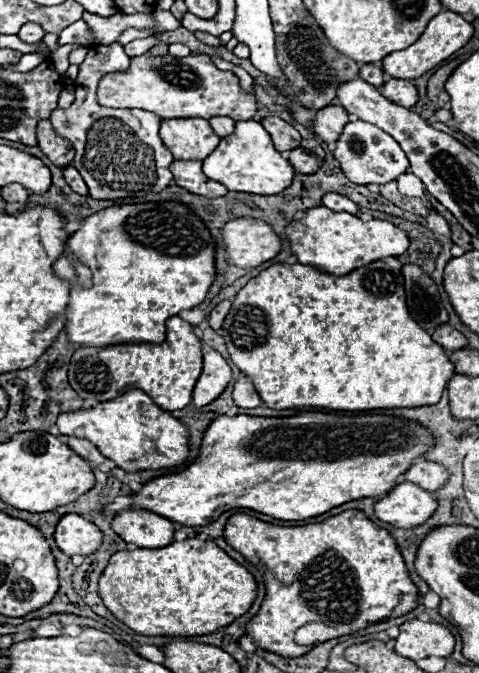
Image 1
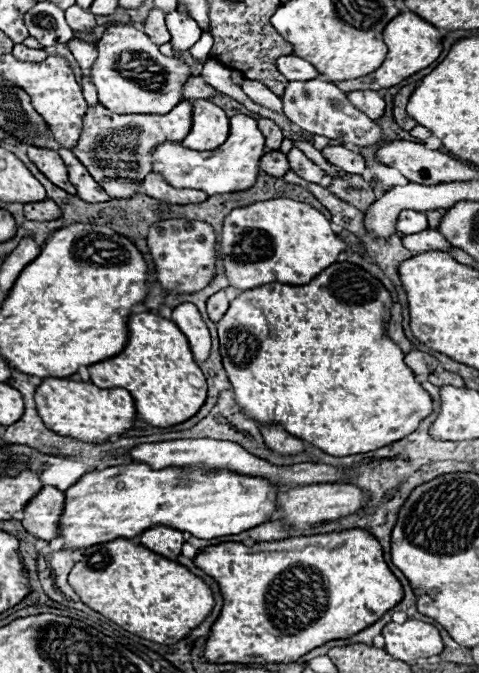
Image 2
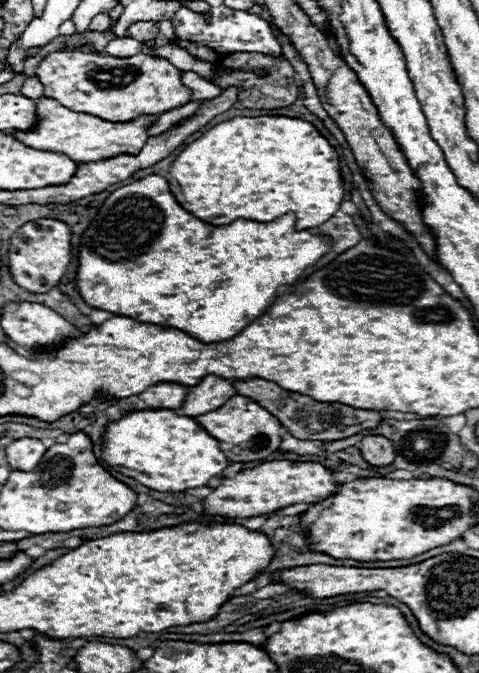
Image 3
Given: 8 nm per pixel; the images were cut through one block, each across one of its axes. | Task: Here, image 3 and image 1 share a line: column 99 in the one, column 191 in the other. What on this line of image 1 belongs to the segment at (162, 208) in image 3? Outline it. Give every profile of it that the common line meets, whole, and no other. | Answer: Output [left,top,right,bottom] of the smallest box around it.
[54,202,214,348]

